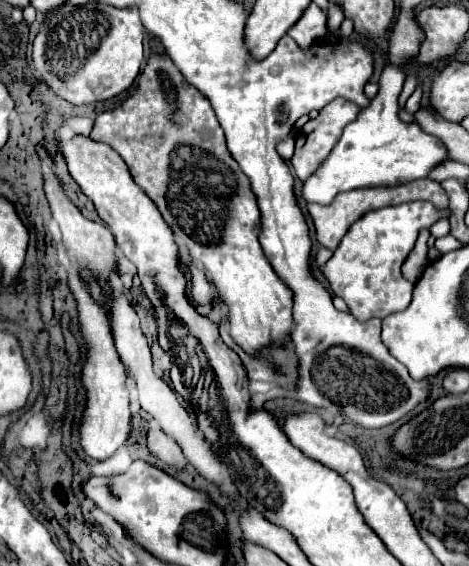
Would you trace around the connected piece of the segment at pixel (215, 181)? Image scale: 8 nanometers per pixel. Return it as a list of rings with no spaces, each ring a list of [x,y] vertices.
[[[151,55],[147,67],[139,75],[135,93],[121,107],[105,111],[95,119],[91,139],[111,145],[121,155],[133,181],[153,199],[175,239],[187,245],[195,261],[205,265],[221,299],[229,305],[229,335],[233,341],[243,351],[249,351],[249,355],[259,355],[265,347],[273,347],[273,343],[289,347],[293,331],[293,291],[275,275],[259,243],[261,211],[257,207],[257,197],[251,191],[249,177],[241,171],[225,145],[225,135],[211,103],[193,85],[185,85],[189,83],[167,55]]]

